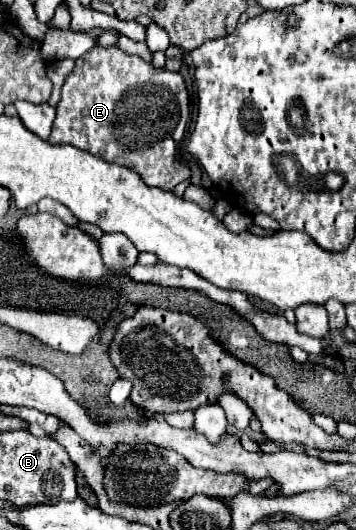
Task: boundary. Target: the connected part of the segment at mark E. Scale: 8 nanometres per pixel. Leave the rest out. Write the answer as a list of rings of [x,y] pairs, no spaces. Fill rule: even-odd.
[[[111,44],[107,48],[93,46],[83,54],[83,58],[75,60],[73,72],[65,78],[63,98],[57,104],[57,116],[49,140],[53,144],[71,144],[75,148],[89,150],[91,154],[107,162],[137,170],[149,186],[173,190],[179,182],[191,176],[189,166],[185,164],[183,154],[179,152],[181,142],[185,138],[187,120],[189,120],[189,92],[179,72],[155,68],[141,56],[123,52],[117,44]]]

